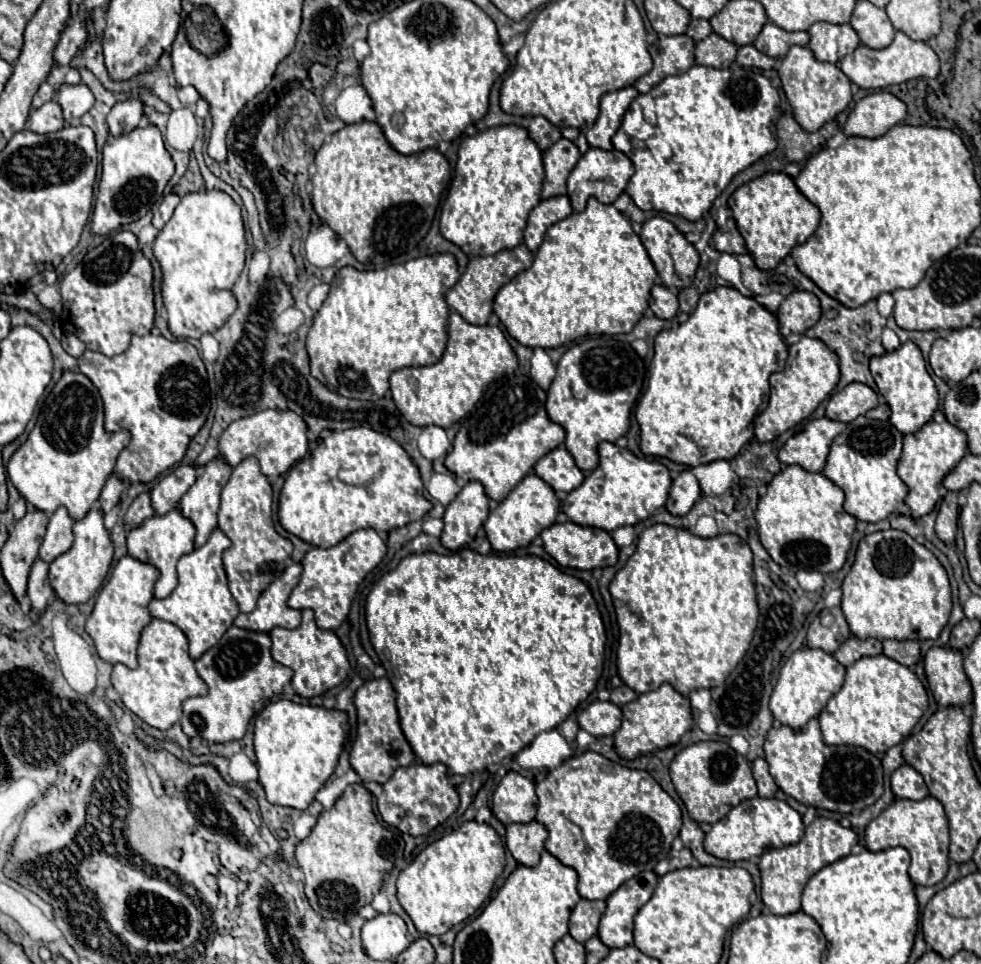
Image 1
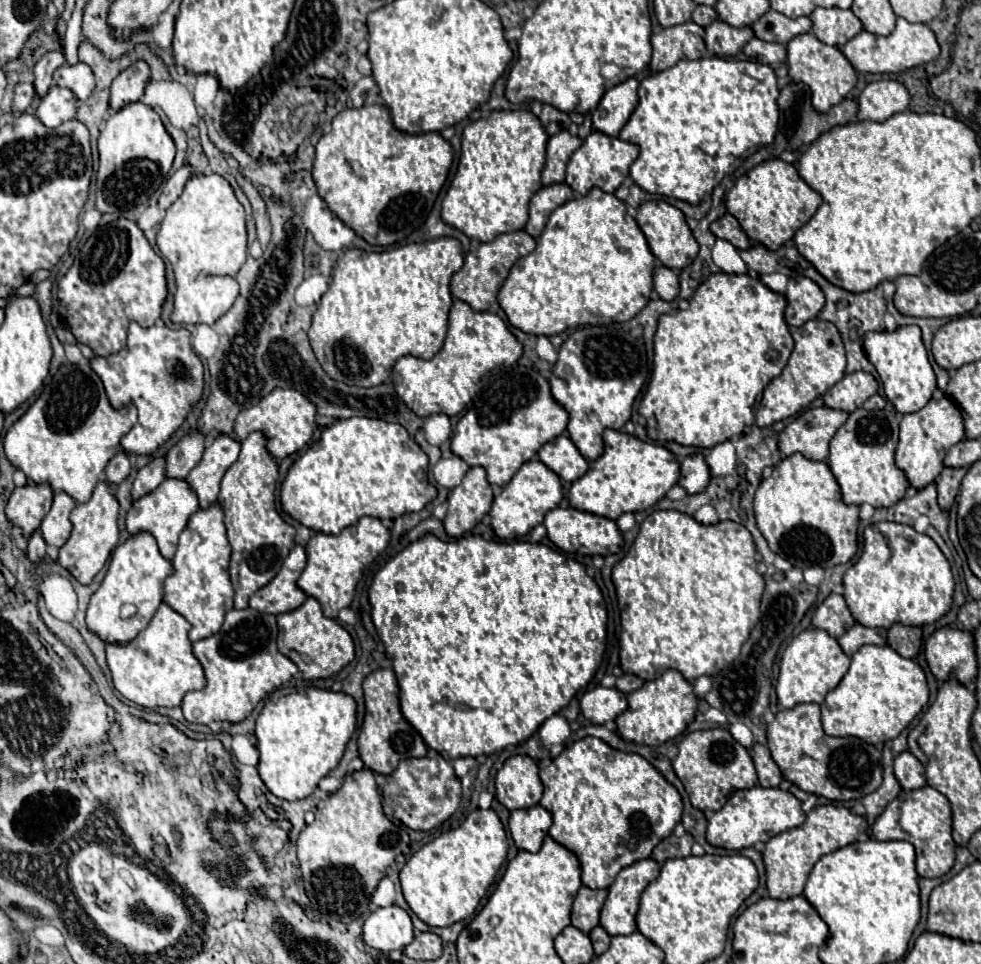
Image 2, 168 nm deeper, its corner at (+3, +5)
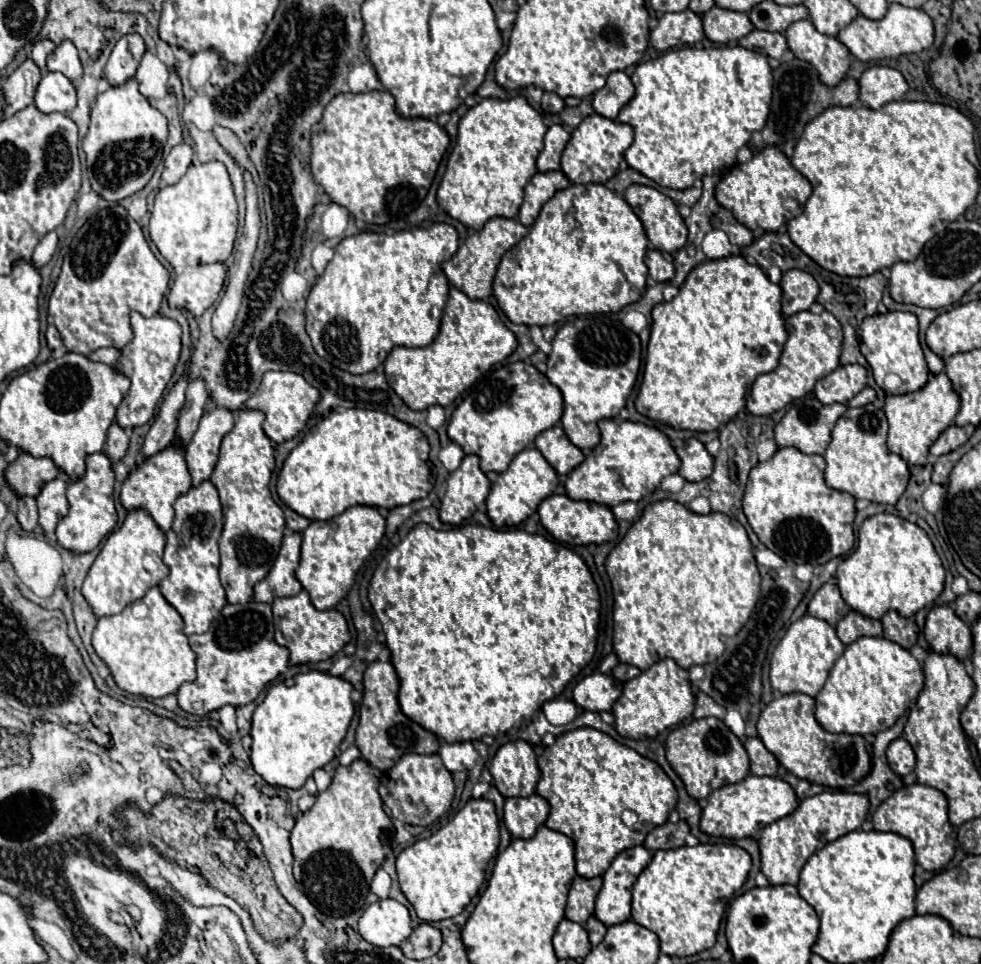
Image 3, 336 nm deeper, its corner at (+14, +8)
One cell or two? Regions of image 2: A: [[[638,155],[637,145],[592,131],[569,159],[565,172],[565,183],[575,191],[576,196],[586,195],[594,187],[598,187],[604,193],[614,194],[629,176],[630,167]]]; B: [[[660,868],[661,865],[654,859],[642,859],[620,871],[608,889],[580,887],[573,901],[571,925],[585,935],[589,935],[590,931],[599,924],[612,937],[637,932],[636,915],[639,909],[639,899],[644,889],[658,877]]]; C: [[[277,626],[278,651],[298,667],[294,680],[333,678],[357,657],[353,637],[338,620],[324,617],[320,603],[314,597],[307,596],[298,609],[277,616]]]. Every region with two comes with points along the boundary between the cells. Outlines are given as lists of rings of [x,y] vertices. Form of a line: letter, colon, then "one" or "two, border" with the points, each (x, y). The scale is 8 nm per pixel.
A: one
B: two, border (607, 889), (605, 900), (599, 910), (599, 923)
C: one

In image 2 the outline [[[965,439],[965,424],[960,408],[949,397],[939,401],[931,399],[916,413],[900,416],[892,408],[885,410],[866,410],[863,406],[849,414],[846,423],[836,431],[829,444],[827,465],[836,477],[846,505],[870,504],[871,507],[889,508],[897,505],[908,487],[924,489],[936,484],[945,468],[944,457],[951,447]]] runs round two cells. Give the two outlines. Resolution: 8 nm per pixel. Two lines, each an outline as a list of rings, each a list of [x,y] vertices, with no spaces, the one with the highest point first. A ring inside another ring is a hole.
[[[947,396],[939,401],[931,399],[920,411],[900,416],[899,442],[895,450],[896,467],[904,472],[910,487],[921,491],[927,485],[936,484],[945,468],[943,462],[946,453],[962,439],[965,439],[965,424],[960,408]]]
[[[861,406],[849,414],[846,423],[832,437],[827,465],[840,485],[846,505],[870,504],[875,509],[889,508],[897,505],[910,487],[906,475],[895,464],[899,420],[900,415],[892,408],[868,411]]]

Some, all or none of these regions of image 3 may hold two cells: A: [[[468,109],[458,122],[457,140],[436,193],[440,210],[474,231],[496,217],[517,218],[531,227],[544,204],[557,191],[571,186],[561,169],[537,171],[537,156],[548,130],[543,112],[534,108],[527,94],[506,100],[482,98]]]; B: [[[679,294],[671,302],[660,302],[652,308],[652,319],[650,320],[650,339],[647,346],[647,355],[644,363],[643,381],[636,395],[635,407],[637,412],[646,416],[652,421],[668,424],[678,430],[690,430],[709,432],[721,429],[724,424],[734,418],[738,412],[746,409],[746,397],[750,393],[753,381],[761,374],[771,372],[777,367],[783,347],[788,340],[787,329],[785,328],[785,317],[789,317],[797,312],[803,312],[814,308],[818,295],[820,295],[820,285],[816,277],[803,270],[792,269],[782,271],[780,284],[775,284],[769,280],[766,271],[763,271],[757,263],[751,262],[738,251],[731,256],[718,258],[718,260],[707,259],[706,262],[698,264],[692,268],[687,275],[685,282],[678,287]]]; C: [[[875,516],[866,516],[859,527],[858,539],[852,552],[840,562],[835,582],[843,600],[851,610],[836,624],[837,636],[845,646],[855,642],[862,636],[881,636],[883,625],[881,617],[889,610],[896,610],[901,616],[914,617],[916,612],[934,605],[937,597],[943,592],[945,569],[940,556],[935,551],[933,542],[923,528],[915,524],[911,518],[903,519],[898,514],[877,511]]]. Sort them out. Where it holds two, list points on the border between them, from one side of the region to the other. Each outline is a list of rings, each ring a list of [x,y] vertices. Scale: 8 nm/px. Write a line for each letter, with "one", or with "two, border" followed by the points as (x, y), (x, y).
A: two, border (537, 171), (523, 188), (523, 199), (518, 209), (517, 217)
B: two, border (780, 284), (781, 312), (785, 316)
C: two, border (851, 609), (865, 615), (879, 619)

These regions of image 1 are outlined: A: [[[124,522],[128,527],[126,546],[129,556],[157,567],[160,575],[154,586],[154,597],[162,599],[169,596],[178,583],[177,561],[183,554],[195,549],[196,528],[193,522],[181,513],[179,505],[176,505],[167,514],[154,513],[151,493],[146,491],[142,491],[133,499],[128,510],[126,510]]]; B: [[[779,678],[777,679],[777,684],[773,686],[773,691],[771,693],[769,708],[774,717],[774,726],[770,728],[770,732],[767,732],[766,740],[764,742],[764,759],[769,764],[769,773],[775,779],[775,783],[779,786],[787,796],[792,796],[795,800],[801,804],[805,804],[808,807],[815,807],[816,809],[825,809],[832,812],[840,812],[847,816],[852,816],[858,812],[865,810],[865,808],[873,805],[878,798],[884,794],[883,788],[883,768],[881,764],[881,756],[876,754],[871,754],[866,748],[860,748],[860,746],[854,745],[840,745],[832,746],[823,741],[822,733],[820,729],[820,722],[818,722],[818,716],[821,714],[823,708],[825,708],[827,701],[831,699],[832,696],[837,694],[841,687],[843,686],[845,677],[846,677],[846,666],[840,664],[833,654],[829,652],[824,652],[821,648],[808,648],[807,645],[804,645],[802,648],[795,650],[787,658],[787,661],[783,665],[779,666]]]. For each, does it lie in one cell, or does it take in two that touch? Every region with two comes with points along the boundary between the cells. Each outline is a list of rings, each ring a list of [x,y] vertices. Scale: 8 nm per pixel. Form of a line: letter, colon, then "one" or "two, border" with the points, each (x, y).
A: two, border (154, 513), (140, 524), (128, 529)
B: two, border (817, 718), (811, 717), (802, 726), (795, 728), (775, 722)

